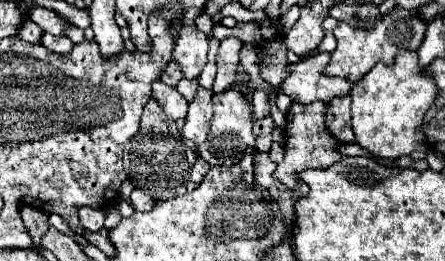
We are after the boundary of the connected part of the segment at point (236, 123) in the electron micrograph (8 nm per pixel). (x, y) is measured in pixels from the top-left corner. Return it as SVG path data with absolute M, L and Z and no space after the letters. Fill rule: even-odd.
M227 88L227 92L213 94L213 118L209 122L209 136L203 144L197 146L197 154L211 166L231 166L237 164L247 148L253 148L255 136L251 132L253 116L251 116L251 104L247 96L237 88Z

